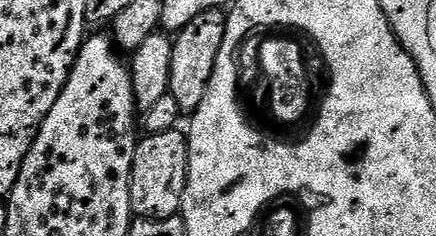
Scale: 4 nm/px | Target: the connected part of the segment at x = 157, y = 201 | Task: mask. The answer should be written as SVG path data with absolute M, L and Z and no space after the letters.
M173 130L145 135L134 150L130 174L130 202L137 217L146 220L165 220L177 215L184 202L184 187L188 177L188 137Z

